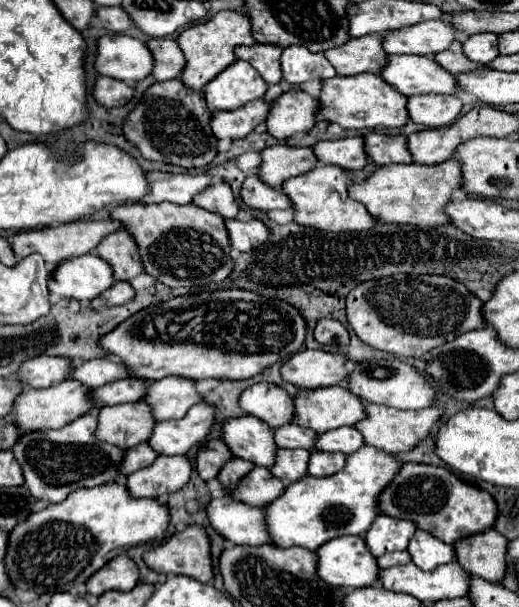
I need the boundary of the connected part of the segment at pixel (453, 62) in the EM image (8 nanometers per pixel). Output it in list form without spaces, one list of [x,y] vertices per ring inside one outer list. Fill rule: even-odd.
[[[455,40],[455,44],[451,44],[451,48],[449,48],[447,52],[439,52],[439,54],[435,56],[435,60],[437,60],[443,68],[451,70],[455,76],[457,76],[457,74],[471,72],[471,70],[477,70],[477,68],[485,68],[483,64],[469,60],[469,58],[463,54],[463,48],[461,48],[461,44],[459,44],[457,40]]]

